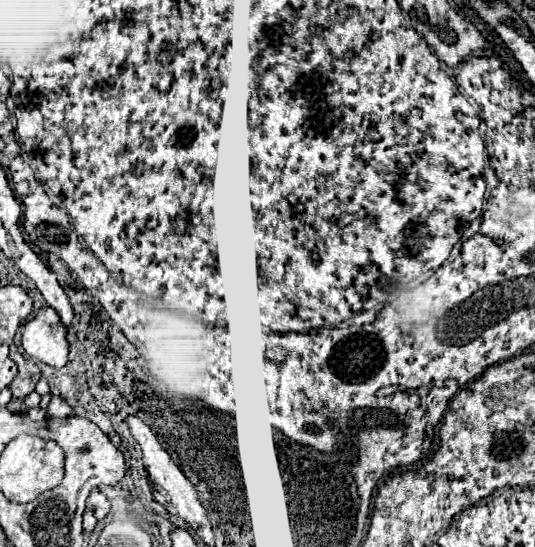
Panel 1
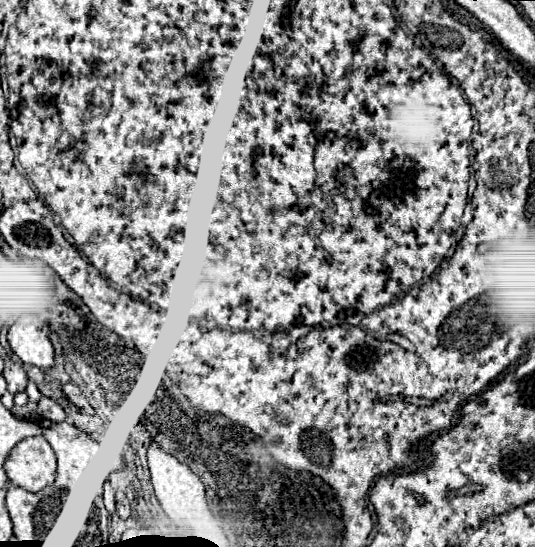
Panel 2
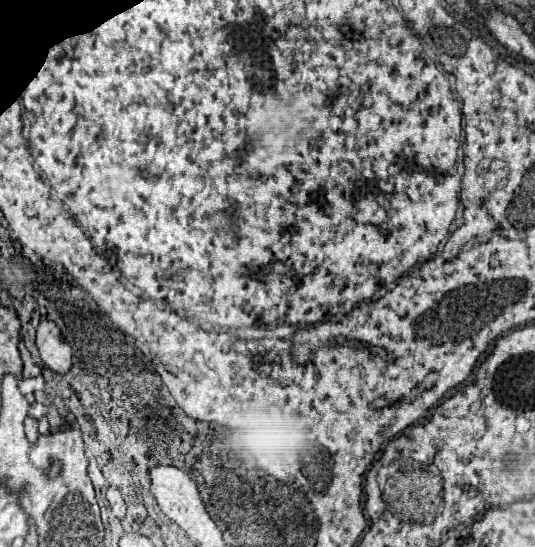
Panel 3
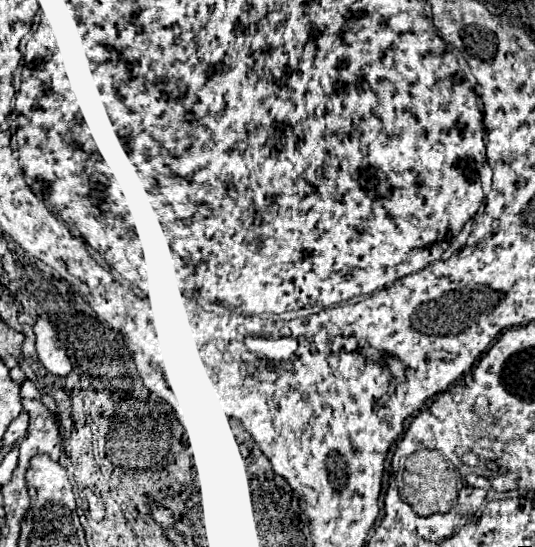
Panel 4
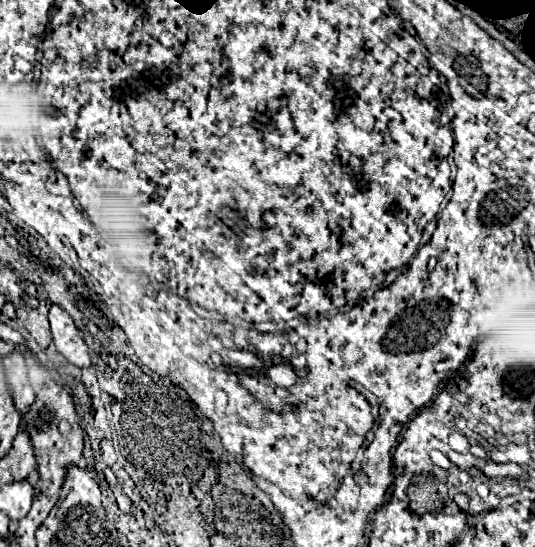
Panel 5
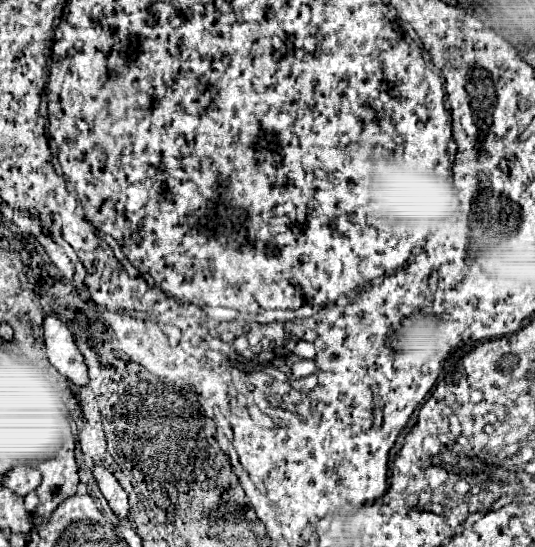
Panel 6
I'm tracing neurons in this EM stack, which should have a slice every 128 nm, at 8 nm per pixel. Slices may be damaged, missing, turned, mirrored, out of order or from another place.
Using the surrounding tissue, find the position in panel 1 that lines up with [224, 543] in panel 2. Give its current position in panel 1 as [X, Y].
[218, 543]

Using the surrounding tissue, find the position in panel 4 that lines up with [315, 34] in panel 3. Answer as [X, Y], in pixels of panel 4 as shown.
[321, 20]

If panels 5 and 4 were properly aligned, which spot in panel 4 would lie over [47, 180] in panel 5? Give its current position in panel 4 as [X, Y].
[25, 182]

